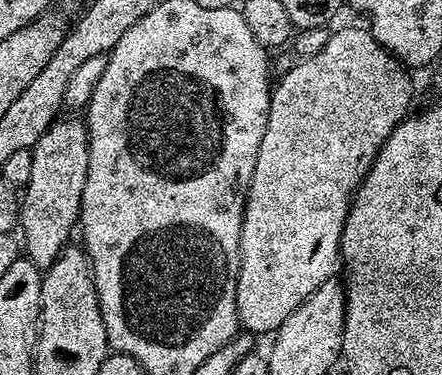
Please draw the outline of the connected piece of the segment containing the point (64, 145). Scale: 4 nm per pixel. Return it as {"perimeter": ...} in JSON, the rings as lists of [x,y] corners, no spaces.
{"perimeter":[[[66,117],[56,119],[31,148],[31,156],[33,169],[21,191],[17,227],[20,232],[23,230],[21,247],[26,258],[36,267],[46,269],[58,261],[64,247],[72,242],[71,227],[73,231],[79,222],[79,202],[89,167],[86,126],[80,120],[78,123]]]}

